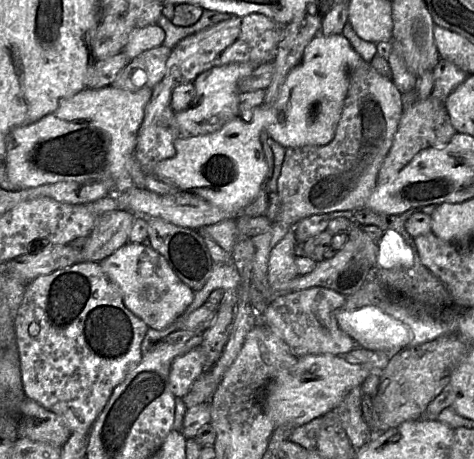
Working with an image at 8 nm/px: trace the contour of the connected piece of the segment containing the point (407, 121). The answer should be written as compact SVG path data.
M429 96L417 99L404 109L392 145L385 156L377 176L377 183L384 183L407 165L412 158L426 148L440 147L449 143L456 134L444 103Z

